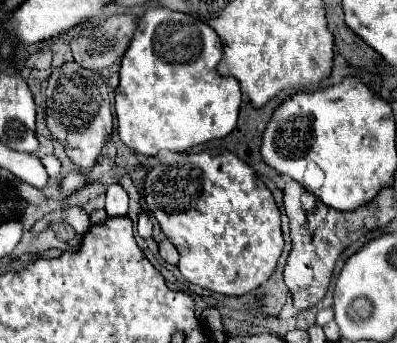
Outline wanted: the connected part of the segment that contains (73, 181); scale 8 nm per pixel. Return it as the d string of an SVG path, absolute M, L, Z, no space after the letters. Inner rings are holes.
M72 171L70 175L66 175L66 177L62 179L64 195L66 195L68 191L72 191L72 189L80 189L80 187L84 185L84 181L86 181L86 175L82 175L82 173L78 173L78 171Z

